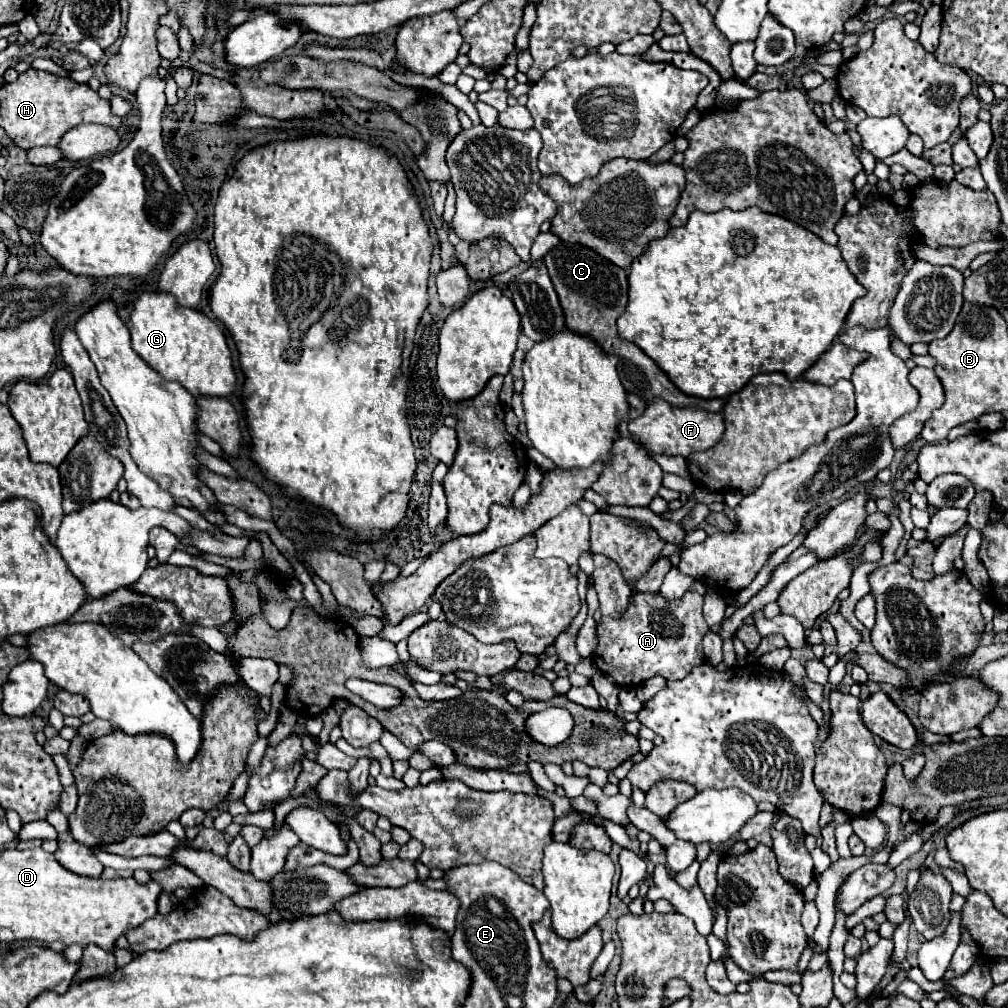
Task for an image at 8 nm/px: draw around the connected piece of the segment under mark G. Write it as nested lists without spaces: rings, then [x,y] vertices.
[[[147,291],[135,301],[129,331],[133,349],[165,379],[179,381],[195,397],[231,395],[235,387],[231,351],[227,347],[221,327],[211,321],[203,311],[177,305],[177,299],[171,293]]]

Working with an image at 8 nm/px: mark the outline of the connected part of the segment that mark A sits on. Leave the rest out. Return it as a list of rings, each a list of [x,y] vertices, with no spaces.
[[[687,591],[681,599],[677,601],[667,601],[659,593],[633,593],[631,601],[621,615],[621,619],[615,617],[603,617],[597,625],[597,649],[593,655],[595,667],[615,679],[619,687],[633,687],[641,685],[643,681],[661,675],[665,679],[683,679],[691,673],[693,667],[701,665],[705,661],[703,653],[703,637],[709,633],[709,625],[703,619],[701,613],[703,607],[703,595],[697,591]]]

